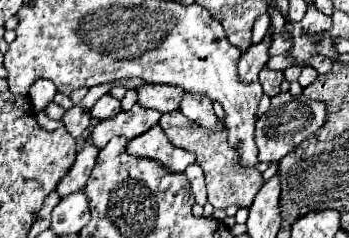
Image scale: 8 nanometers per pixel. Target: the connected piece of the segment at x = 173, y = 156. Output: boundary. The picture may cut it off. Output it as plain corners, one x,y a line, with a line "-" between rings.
153,126
145,134
129,140
127,152
137,158
157,160
157,162
161,162
161,166
165,166
167,170
171,170
175,174
185,172
185,168
195,162
195,154
173,146
167,140
167,136
163,134
161,126

